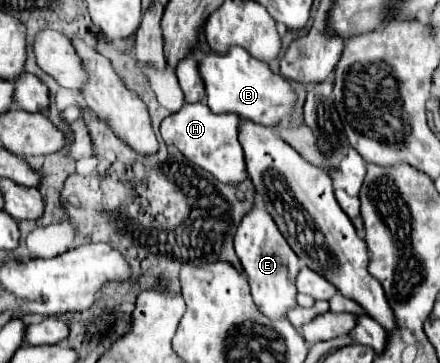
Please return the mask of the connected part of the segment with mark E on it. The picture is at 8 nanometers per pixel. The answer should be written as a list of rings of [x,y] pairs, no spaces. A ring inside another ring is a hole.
[[[254,205],[254,209],[242,219],[234,237],[234,247],[248,277],[252,299],[258,309],[272,321],[284,319],[286,313],[296,307],[296,275],[300,269],[300,261],[262,205]]]

